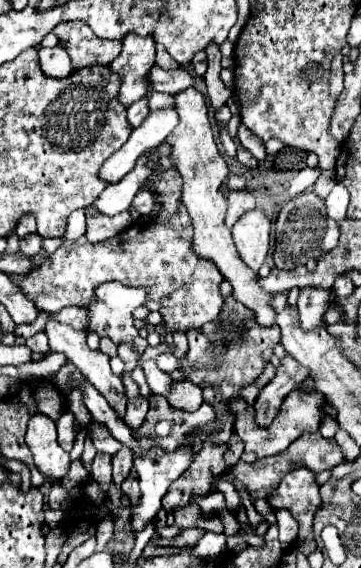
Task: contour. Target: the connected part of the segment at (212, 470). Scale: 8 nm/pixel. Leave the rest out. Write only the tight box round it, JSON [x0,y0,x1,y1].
[163,439,227,513]

